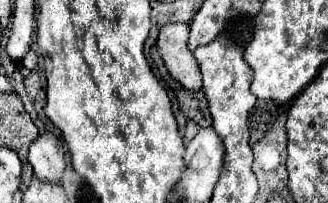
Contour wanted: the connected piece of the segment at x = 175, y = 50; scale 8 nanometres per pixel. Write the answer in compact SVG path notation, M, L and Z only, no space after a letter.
M165 23L159 31L157 47L169 69L169 73L189 91L199 91L203 85L199 63L187 47L189 25L187 23Z

